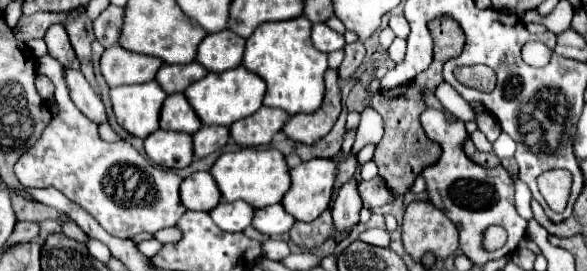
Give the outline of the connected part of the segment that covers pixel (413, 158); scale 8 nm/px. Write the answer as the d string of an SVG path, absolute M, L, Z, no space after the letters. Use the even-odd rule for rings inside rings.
M448 16L432 20L428 24L428 30L432 34L434 51L430 68L426 68L424 72L420 72L410 84L404 84L404 86L398 86L398 88L392 88L392 90L380 90L374 96L368 96L368 88L356 84L352 88L352 92L350 92L350 96L348 96L348 102L346 102L348 110L362 112L366 106L370 106L370 108L374 108L374 110L380 112L380 116L384 120L384 138L376 146L374 162L378 166L378 174L384 178L386 186L394 192L394 196L406 194L410 190L414 178L422 172L422 168L426 168L432 162L436 162L440 158L440 154L442 154L442 148L436 142L428 140L426 134L424 134L424 130L422 130L422 126L420 126L420 114L426 110L420 92L423 90L434 91L434 88L443 81L442 70L444 63L451 58L458 57L465 43L462 28L458 28L458 22L450 20ZM450 46L454 48L454 52L448 50L448 54L446 54L444 48L450 48Z

